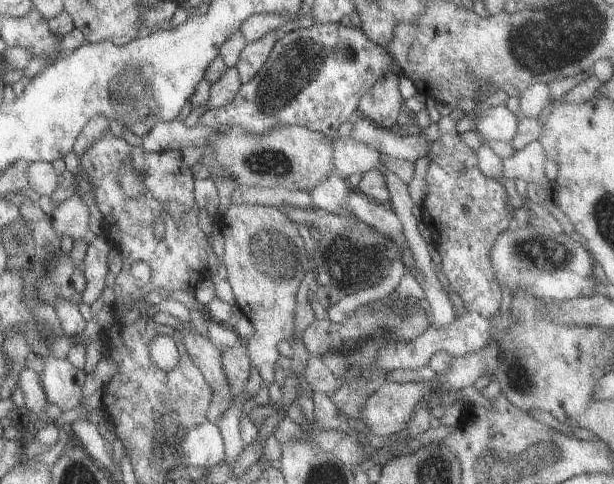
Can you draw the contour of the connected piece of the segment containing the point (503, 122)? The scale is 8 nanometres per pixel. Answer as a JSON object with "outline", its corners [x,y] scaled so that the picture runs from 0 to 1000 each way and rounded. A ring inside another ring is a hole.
{"outline":[[[824,217],[795,221],[779,238],[775,271],[785,281],[788,293],[798,293],[800,287],[805,287],[831,295],[832,287],[840,279],[845,248],[840,238],[824,223]]]}

